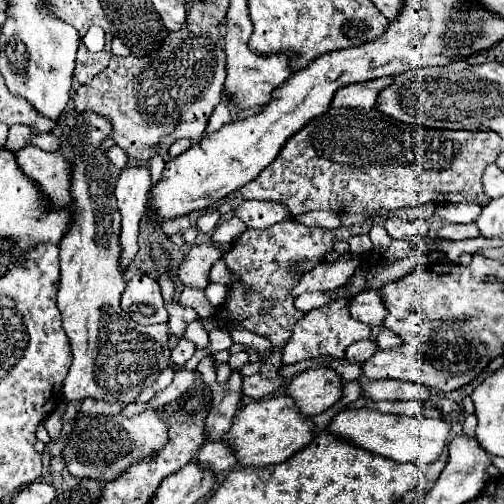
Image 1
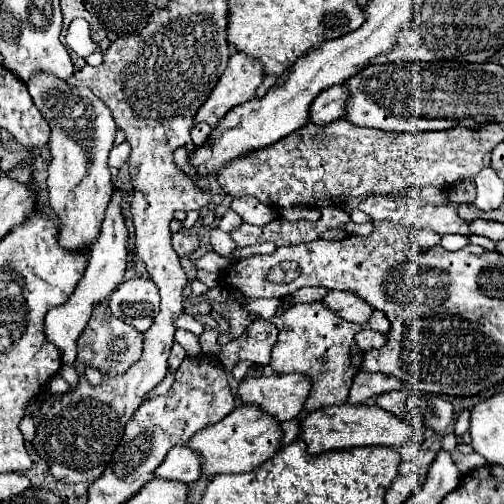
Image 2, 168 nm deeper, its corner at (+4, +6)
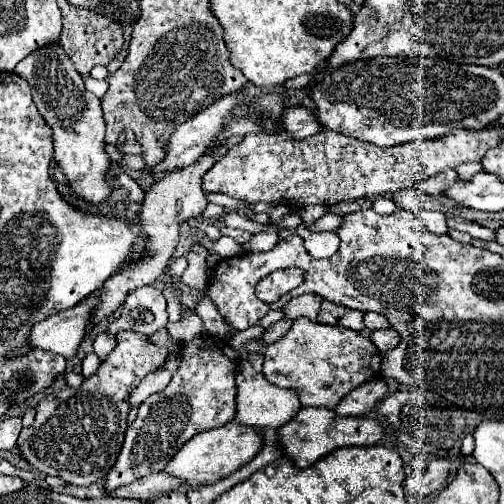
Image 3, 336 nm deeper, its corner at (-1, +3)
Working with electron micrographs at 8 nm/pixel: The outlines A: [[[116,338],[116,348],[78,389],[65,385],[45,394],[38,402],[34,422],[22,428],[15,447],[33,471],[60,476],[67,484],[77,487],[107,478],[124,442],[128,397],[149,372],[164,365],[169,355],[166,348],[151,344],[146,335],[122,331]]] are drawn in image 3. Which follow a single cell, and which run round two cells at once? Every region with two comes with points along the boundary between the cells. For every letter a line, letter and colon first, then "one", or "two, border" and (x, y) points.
A: one

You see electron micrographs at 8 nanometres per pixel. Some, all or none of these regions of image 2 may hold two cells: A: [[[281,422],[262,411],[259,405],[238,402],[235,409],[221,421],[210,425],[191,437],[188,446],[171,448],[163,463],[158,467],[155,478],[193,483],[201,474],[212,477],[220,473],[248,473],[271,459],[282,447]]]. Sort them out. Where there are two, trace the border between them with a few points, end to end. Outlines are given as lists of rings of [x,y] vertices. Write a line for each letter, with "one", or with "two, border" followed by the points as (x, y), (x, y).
A: two, border (188, 445), (201, 455), (203, 473)

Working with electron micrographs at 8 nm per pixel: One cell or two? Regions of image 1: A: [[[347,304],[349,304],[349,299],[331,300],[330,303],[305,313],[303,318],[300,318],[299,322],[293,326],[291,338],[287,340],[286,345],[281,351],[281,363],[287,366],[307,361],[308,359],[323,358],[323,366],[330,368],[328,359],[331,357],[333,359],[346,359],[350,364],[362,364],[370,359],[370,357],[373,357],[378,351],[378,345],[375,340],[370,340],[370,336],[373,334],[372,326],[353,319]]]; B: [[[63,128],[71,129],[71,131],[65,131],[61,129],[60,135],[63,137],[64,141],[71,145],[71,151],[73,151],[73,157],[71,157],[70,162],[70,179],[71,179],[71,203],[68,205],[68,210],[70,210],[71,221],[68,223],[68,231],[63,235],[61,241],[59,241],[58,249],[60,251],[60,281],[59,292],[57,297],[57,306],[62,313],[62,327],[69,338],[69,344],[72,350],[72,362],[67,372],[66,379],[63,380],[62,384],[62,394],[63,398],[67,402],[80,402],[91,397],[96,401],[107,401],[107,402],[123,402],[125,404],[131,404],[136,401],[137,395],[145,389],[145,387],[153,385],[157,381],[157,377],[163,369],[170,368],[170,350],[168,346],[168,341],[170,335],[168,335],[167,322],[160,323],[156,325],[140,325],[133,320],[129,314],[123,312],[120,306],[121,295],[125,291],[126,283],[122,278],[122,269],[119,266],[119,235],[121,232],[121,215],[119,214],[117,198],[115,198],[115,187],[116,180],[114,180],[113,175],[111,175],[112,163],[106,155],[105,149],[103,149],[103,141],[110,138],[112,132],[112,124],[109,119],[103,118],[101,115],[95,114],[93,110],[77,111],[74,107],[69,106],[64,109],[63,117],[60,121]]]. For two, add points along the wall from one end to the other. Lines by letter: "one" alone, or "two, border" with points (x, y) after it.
A: two, border (369, 339), (353, 342), (345, 350), (344, 358)
B: one

